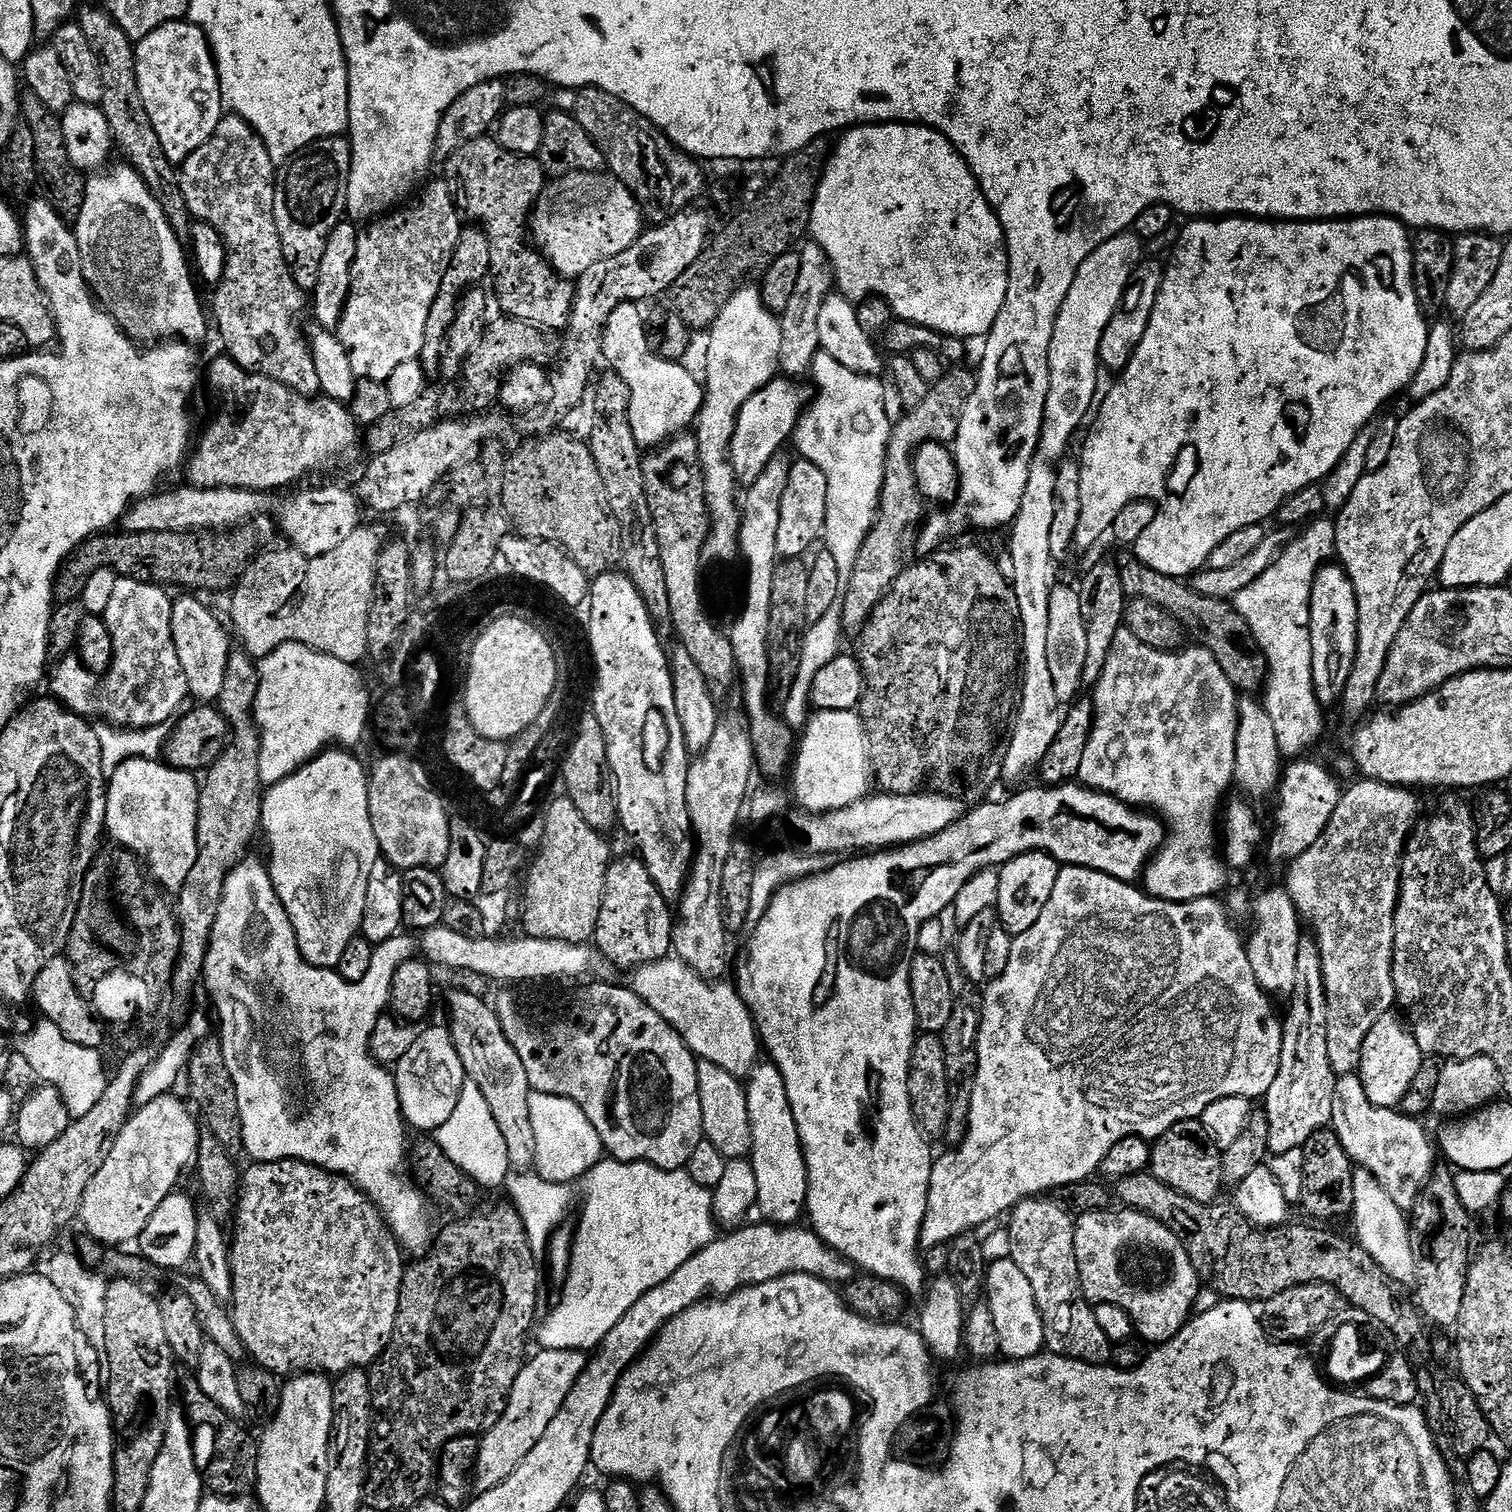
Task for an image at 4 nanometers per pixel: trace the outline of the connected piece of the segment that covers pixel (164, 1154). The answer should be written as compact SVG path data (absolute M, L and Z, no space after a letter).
M168 1093L151 1097L147 1101L148 1104L141 1109L139 1107L132 1114L115 1140L100 1175L93 1180L83 1196L79 1214L81 1225L84 1224L94 1239L110 1245L110 1248L137 1241L159 1204L168 1197L174 1187L177 1187L174 1185L179 1182L182 1174L189 1166L191 1169L197 1163L202 1128L200 1124L198 1126L187 1106L175 1096L173 1093Z

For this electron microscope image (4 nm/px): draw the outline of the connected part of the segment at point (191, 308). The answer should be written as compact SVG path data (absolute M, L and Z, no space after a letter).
M121 163L121 168L96 176L87 181L85 201L79 204L74 221L74 231L81 248L82 264L85 269L96 268L93 275L94 292L116 318L117 324L132 340L139 344L158 344L169 340L183 340L193 346L199 345L207 332L206 316L192 278L192 266L184 257L185 245L174 234L168 215L156 200L139 172L131 164Z

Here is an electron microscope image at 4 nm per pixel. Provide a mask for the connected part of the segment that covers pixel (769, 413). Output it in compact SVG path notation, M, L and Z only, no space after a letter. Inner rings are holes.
M788 380L772 381L762 391L751 396L741 408L736 433L728 445L728 457L731 473L744 484L743 487L749 488L756 484L772 459L783 451L782 446L793 437L804 414L804 404L809 403L814 396L810 388L809 391L798 385L802 384ZM748 452L752 452L752 456L748 456ZM756 456L760 456L760 464L756 464ZM748 460L752 460L752 464L748 464Z

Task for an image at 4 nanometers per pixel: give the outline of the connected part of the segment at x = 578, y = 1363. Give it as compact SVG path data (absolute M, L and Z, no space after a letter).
M552 1350L531 1377L522 1373L510 1391L505 1415L501 1416L494 1432L479 1441L478 1455L474 1463L474 1486L477 1495L485 1495L507 1481L520 1467L549 1430L566 1398L573 1395L576 1382L586 1371L590 1361L585 1351Z

